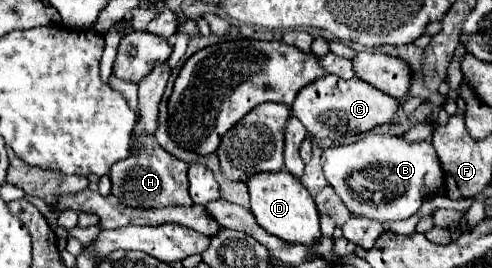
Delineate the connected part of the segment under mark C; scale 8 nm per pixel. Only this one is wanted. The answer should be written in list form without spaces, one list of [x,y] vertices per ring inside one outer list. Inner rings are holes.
[[[320,76],[316,82],[304,86],[304,90],[300,90],[300,94],[296,96],[294,104],[292,104],[292,114],[306,126],[308,134],[314,138],[342,138],[346,134],[354,136],[354,134],[362,134],[372,130],[374,126],[386,124],[392,120],[392,116],[396,114],[400,102],[376,88],[372,88],[370,84],[362,82],[360,78],[350,78],[350,80],[342,80],[336,76]],[[330,112],[338,114],[336,124],[328,124],[330,120]]]

